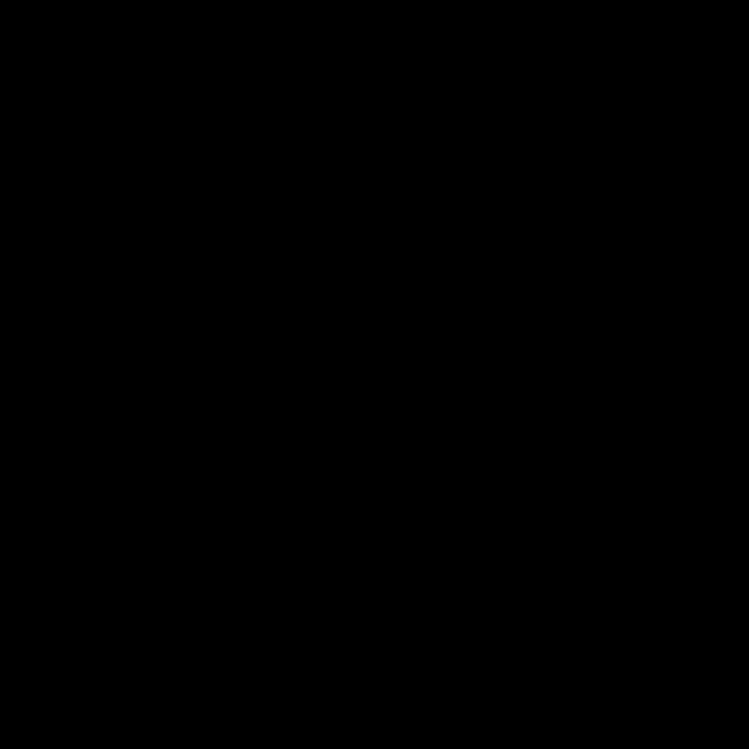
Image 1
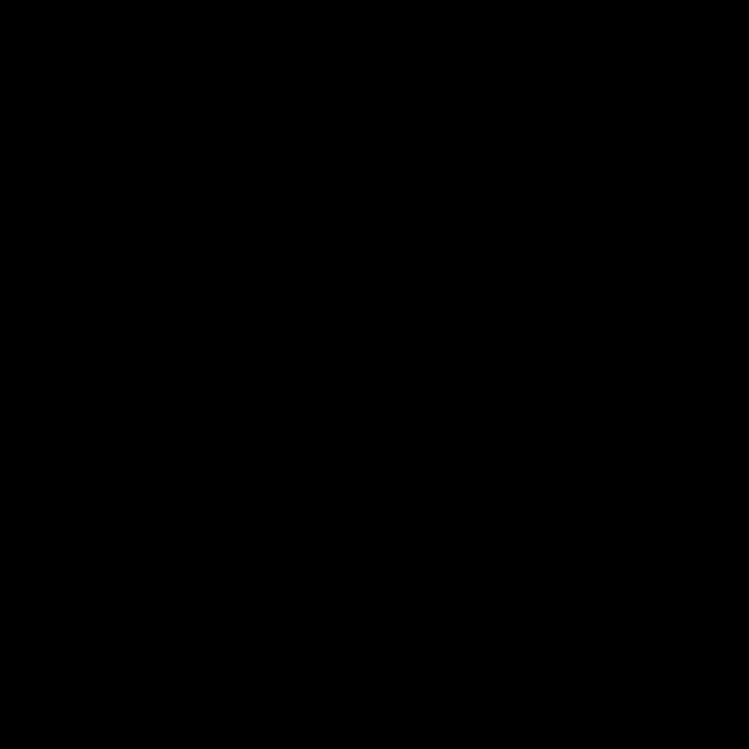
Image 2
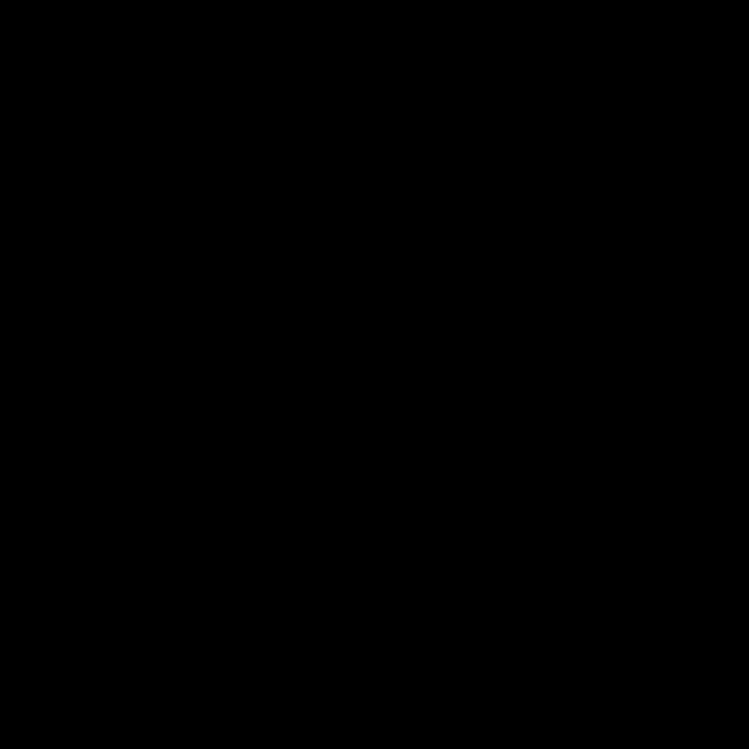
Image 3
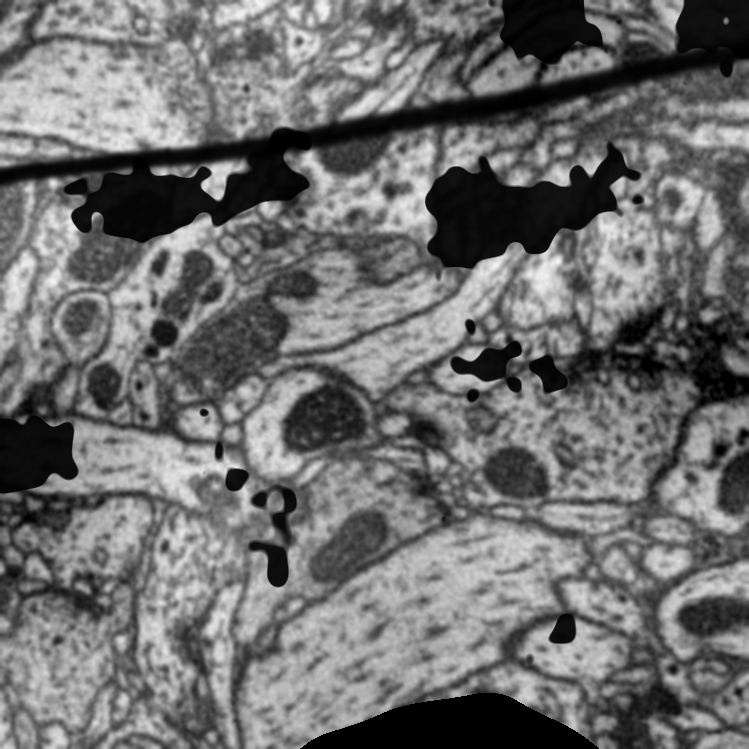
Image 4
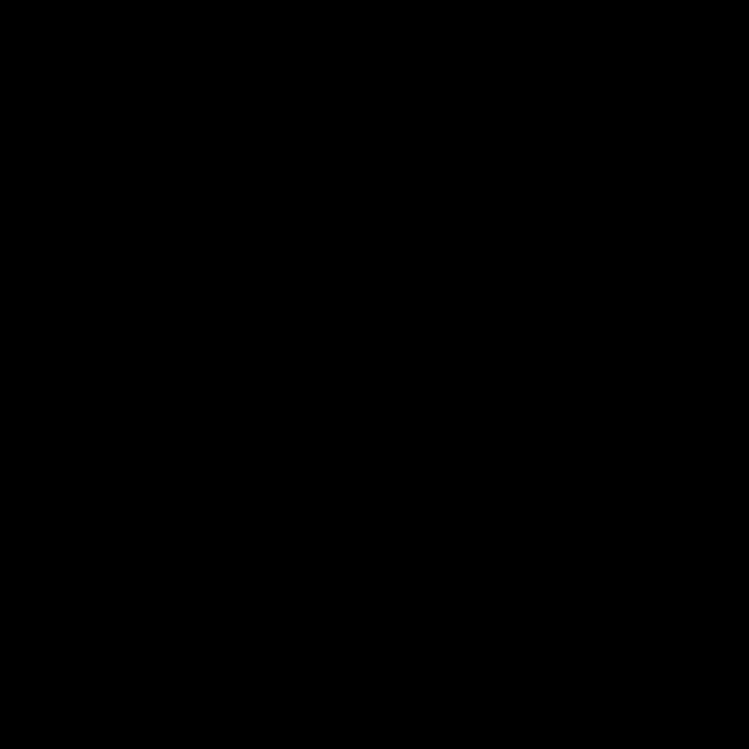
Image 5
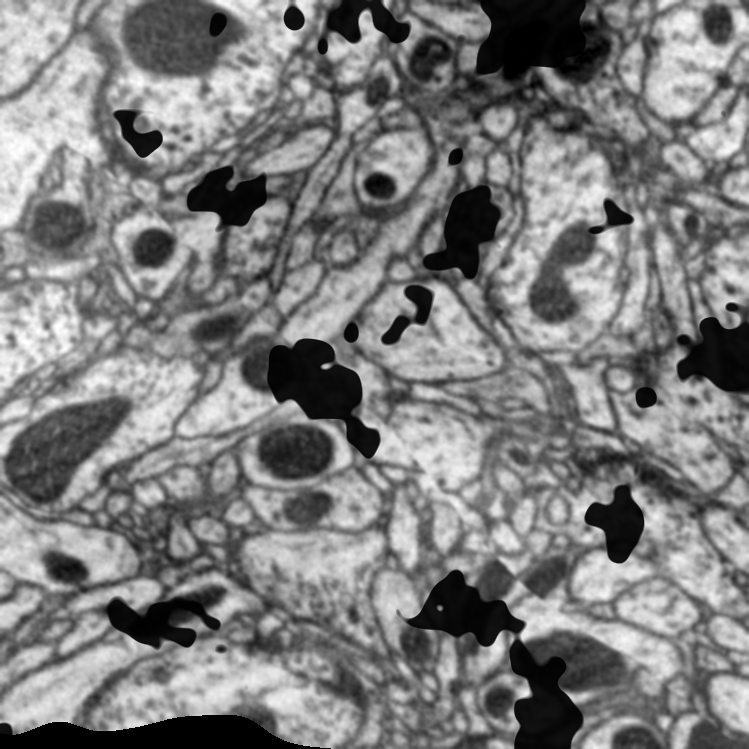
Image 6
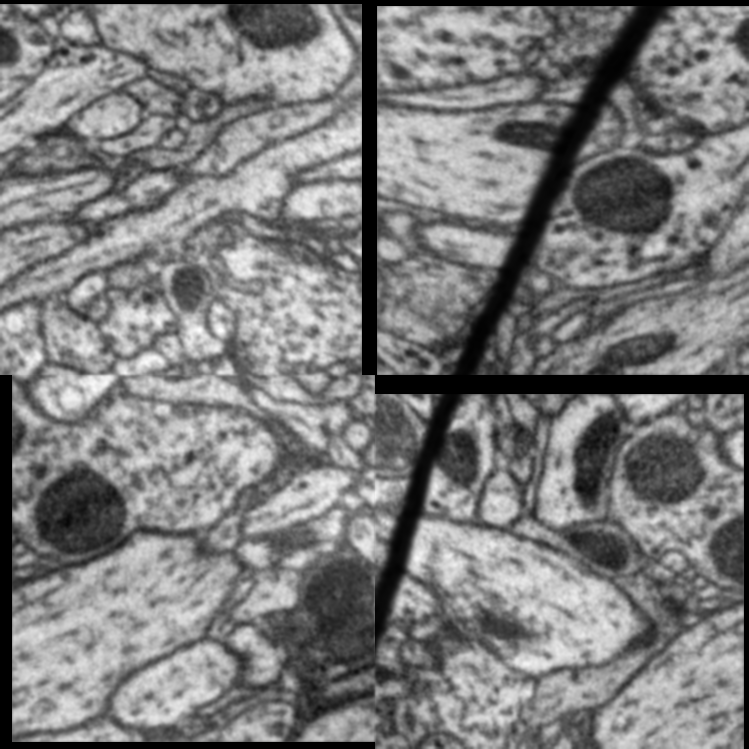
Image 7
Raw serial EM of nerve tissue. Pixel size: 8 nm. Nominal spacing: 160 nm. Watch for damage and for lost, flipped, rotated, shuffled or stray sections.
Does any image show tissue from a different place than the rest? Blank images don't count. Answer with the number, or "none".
6

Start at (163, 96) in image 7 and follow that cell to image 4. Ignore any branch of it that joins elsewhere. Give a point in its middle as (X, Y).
(517, 67)

